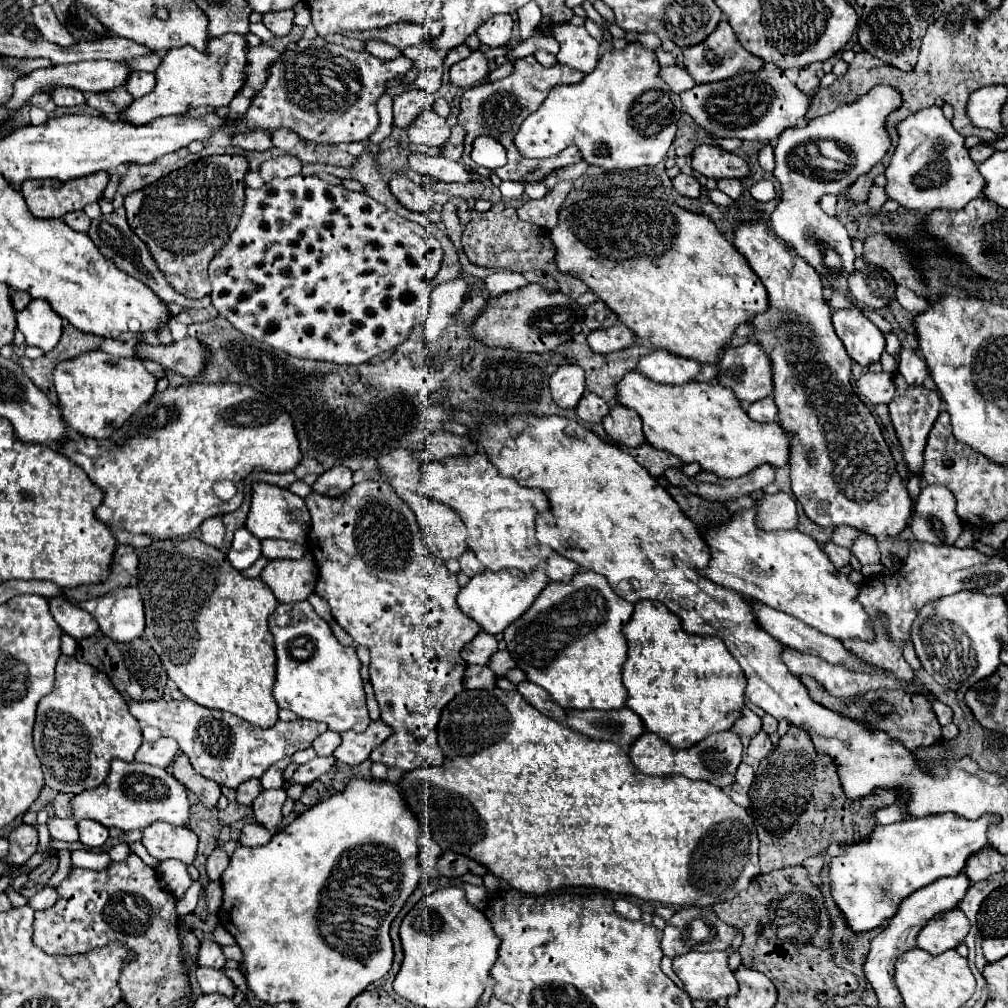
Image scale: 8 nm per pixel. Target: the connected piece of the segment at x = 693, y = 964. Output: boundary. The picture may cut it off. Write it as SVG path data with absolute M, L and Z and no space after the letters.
M690 951L674 959L674 973L682 979L690 999L718 1001L738 991L734 973L728 967L726 951Z

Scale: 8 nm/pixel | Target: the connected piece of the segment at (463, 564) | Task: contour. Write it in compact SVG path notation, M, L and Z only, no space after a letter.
M470 549L460 557L460 569L462 569L462 573L466 573L468 577L478 575L478 573L482 573L482 571L484 571L482 563L478 563L478 559L474 557L474 553L472 553Z

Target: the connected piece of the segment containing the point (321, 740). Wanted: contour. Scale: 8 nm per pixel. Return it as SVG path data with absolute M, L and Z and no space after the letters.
M324 731L312 743L312 747L316 749L318 755L332 755L338 745L340 745L340 735L334 731Z

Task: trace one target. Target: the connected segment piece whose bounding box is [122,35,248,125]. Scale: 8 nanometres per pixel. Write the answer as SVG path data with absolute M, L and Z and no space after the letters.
M222 35L216 39L208 39L206 51L198 51L196 47L182 47L182 49L170 49L158 71L156 71L156 87L146 97L136 99L126 113L122 115L126 121L134 125L150 123L150 119L166 117L166 115L182 115L190 107L228 107L234 95L242 89L246 75L244 69L248 65L246 59L248 43L242 35Z

